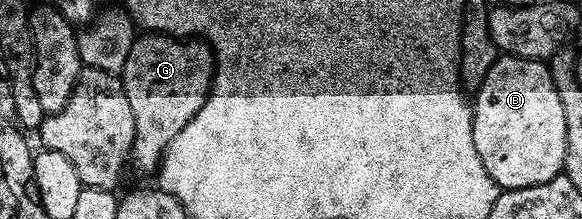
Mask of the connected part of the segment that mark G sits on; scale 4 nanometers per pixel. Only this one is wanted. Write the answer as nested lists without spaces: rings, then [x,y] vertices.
[[[144,33],[133,41],[133,48],[126,59],[122,72],[124,92],[130,101],[130,110],[134,113],[134,145],[130,156],[140,171],[155,172],[160,167],[168,146],[186,129],[188,122],[202,109],[208,92],[212,90],[212,80],[216,74],[216,57],[211,47],[196,37],[177,37],[163,33]]]

